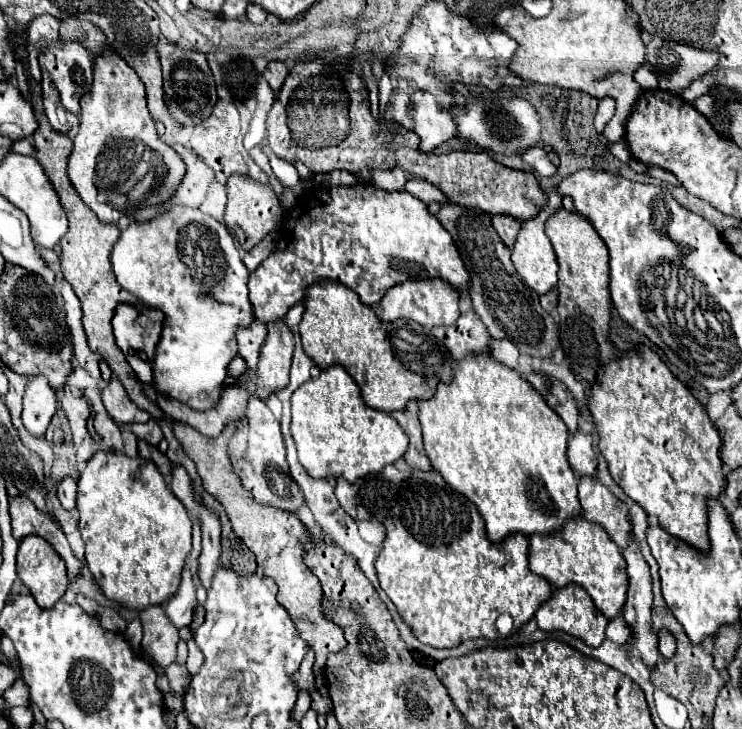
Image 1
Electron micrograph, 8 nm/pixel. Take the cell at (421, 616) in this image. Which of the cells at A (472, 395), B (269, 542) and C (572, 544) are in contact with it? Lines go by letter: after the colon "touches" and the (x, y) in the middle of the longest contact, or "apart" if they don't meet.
A: touches (477, 509)
B: apart
C: touches (532, 570)

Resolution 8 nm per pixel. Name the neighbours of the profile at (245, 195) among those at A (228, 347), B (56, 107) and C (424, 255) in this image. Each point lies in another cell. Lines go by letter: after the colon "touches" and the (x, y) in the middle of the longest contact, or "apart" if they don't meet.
A: touches (235, 239)
B: apart
C: touches (281, 222)

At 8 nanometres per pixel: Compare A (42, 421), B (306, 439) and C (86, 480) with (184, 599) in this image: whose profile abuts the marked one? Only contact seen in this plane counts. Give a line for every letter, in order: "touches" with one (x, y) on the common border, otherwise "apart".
A: apart
B: apart
C: touches (178, 587)

